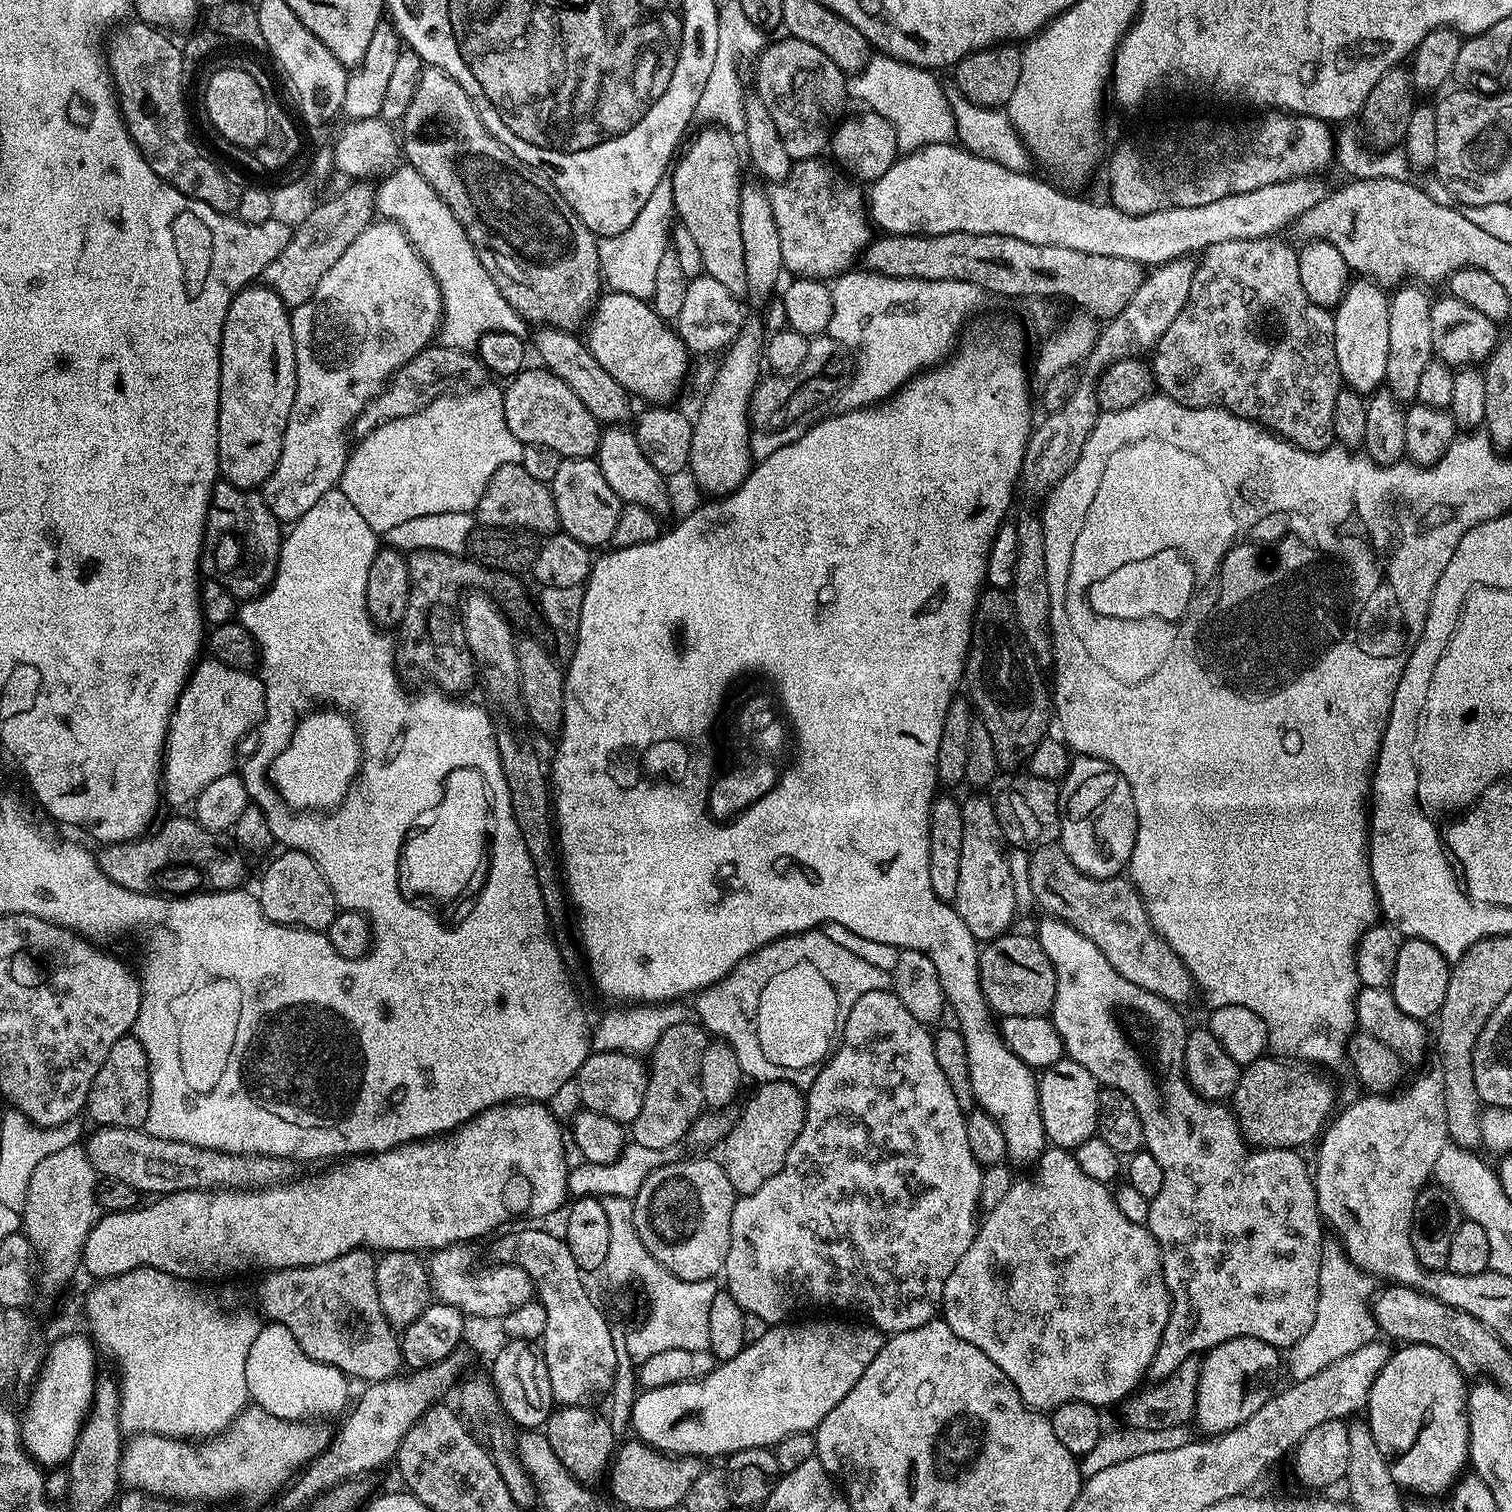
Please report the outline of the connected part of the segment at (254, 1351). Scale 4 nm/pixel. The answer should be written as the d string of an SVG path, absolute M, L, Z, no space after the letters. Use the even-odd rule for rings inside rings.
M265 1323L258 1330L258 1338L250 1342L250 1354L246 1354L246 1390L255 1407L274 1414L274 1418L328 1422L324 1420L331 1416L343 1417L350 1404L348 1384L349 1377L342 1370L310 1359L286 1326Z

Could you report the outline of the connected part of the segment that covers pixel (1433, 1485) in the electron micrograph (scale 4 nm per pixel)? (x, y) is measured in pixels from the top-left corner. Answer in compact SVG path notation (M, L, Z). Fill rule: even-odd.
M1406 1344L1389 1355L1370 1386L1366 1423L1390 1466L1394 1482L1405 1493L1440 1498L1465 1475L1468 1459L1468 1389L1465 1373L1442 1350Z

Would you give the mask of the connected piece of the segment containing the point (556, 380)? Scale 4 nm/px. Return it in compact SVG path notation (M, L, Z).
M543 366L525 367L523 372L511 377L507 381L508 388L503 389L504 413L506 414L506 426L510 426L510 434L518 438L524 445L541 444L550 450L557 452L561 458L574 456L595 457L596 449L600 447L600 433L602 424L596 420L594 414L587 409L574 390L570 388L560 377L549 372Z

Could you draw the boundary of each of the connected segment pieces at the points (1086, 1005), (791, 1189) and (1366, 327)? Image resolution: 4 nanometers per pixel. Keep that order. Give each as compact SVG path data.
M1044 918L1044 921L1037 926L1036 932L1034 931L1034 939L1040 943L1042 950L1054 966L1056 989L1050 1019L1062 1038L1067 1059L1086 1066L1086 1070L1090 1070L1090 1074L1094 1074L1094 1078L1103 1087L1117 1088L1126 1098L1134 1102L1134 1107L1141 1118L1141 1129L1144 1132L1143 1147L1150 1154L1154 1154L1158 1166L1162 1166L1162 1190L1158 1190L1158 1194L1148 1205L1146 1227L1156 1239L1156 1245L1160 1247L1162 1274L1168 1287L1168 1297L1172 1300L1172 1309L1170 1318L1166 1322L1166 1330L1162 1330L1158 1350L1147 1370L1147 1379L1152 1382L1164 1380L1170 1374L1174 1374L1174 1370L1178 1370L1178 1366L1182 1366L1182 1362L1186 1362L1188 1356L1209 1352L1214 1346L1222 1342L1230 1342L1239 1336L1258 1338L1278 1350L1291 1349L1293 1344L1297 1344L1304 1337L1306 1330L1314 1326L1314 1314L1318 1306L1320 1264L1324 1260L1322 1249L1326 1243L1325 1225L1322 1223L1320 1207L1316 1204L1316 1185L1309 1161L1307 1164L1299 1156L1301 1153L1291 1148L1250 1146L1248 1141L1241 1136L1236 1114L1227 1103L1207 1100L1192 1089L1188 1075L1184 1072L1184 1051L1190 1028L1189 1025L1184 1025L1184 1020L1180 1017L1181 1009L1177 1005L1158 998L1158 994L1150 994L1150 990L1142 990L1142 986L1134 986L1134 982L1126 982L1126 978L1122 978L1122 974L1118 974L1118 970L1114 970L1114 966L1106 962L1106 954L1102 954L1102 950L1098 950L1098 946L1094 946L1094 942L1086 938L1086 934L1078 934L1078 930L1074 930L1074 926L1070 926L1064 920Z
M870 990L870 994L862 994L862 998L858 998L858 1002L854 1002L854 1010L850 1010L850 1018L843 1026L842 1035L839 1037L830 1059L817 1071L812 1083L807 1085L804 1102L804 1125L798 1134L798 1138L794 1138L794 1146L790 1146L790 1154L786 1154L786 1162L782 1166L782 1170L778 1170L778 1174L774 1174L774 1178L762 1182L762 1186L758 1186L758 1190L741 1195L730 1214L730 1250L726 1254L722 1280L728 1283L725 1284L726 1291L732 1295L734 1302L738 1302L738 1306L744 1308L745 1312L758 1314L758 1318L765 1320L769 1326L775 1326L789 1319L788 1304L792 1308L798 1307L800 1303L829 1304L832 1308L852 1307L857 1308L860 1312L868 1312L869 1317L867 1316L867 1319L873 1328L879 1328L885 1334L895 1334L906 1330L914 1330L918 1326L933 1320L937 1313L941 1311L944 1302L944 1291L946 1290L946 1278L950 1278L950 1273L954 1271L954 1266L958 1266L962 1254L966 1254L966 1250L970 1250L970 1242L974 1242L976 1237L978 1227L976 1212L978 1213L980 1208L980 1191L982 1190L984 1168L977 1162L970 1150L970 1142L966 1138L966 1122L964 1121L966 1114L958 1106L958 1101L950 1090L950 1082L946 1082L946 1078L942 1075L942 1070L938 1067L938 1062L934 1058L932 1037L933 1033L925 1025L920 1024L918 1018L914 1018L914 1014L910 1014L910 1010L906 1010L906 1006L902 1006L902 1002L896 997L895 991Z
M1356 278L1349 283L1344 297L1334 309L1334 354L1338 358L1341 381L1361 394L1371 394L1384 384L1386 378L1386 354L1390 354L1389 297L1385 289L1374 280Z

